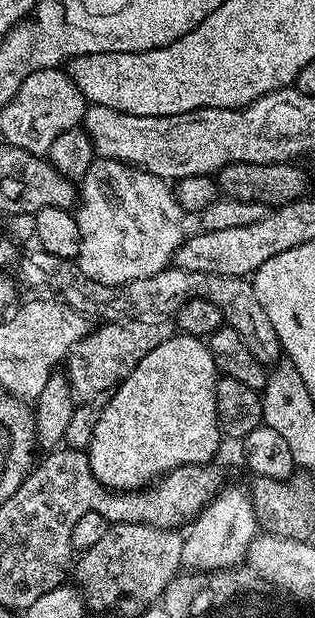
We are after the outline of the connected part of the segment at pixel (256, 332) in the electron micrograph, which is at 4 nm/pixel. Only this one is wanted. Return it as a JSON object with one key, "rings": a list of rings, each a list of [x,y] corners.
{"rings":[[[168,266],[149,278],[137,278],[128,284],[116,286],[93,282],[80,268],[67,268],[66,302],[86,317],[99,319],[99,322],[132,320],[149,314],[171,316],[181,306],[185,306],[187,300],[193,298],[205,298],[205,302],[213,302],[213,306],[221,310],[224,325],[241,334],[245,346],[249,346],[257,362],[271,366],[280,359],[277,330],[273,330],[273,322],[269,322],[269,317],[265,315],[265,306],[257,302],[255,285],[246,276],[201,274]]]}

